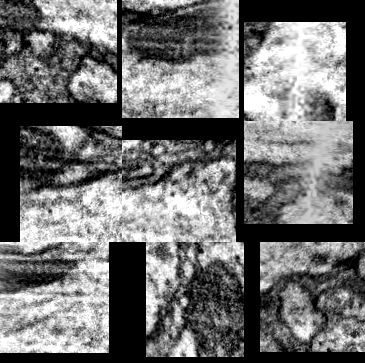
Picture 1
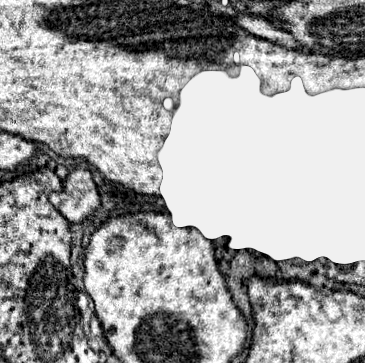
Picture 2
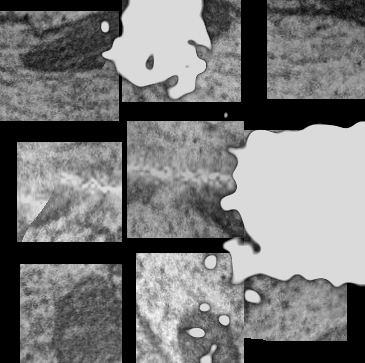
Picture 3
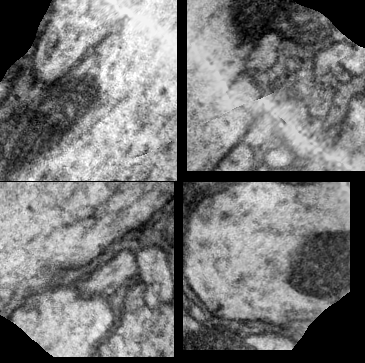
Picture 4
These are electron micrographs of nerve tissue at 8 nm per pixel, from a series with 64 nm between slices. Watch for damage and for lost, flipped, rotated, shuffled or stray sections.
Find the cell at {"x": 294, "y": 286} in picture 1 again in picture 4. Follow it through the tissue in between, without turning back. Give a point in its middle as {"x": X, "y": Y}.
{"x": 154, "y": 265}

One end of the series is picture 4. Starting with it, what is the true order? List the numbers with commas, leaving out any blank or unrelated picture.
4, 3, 2, 1

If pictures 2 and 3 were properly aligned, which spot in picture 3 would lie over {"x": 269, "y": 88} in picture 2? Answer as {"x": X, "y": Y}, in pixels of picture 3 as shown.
{"x": 291, "y": 56}

